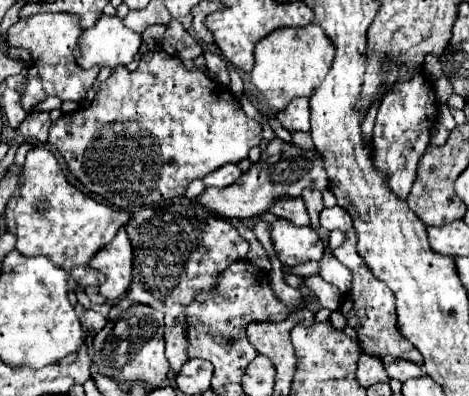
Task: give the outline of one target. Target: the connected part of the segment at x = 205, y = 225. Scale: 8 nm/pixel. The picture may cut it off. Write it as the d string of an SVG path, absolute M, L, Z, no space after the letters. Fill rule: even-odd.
M186 198L162 208L144 208L132 214L126 232L134 248L134 278L126 296L164 314L166 358L172 370L178 372L188 360L186 308L194 302L196 294L216 292L218 276L222 276L230 264L244 260L250 244L228 220L218 218L208 208Z

